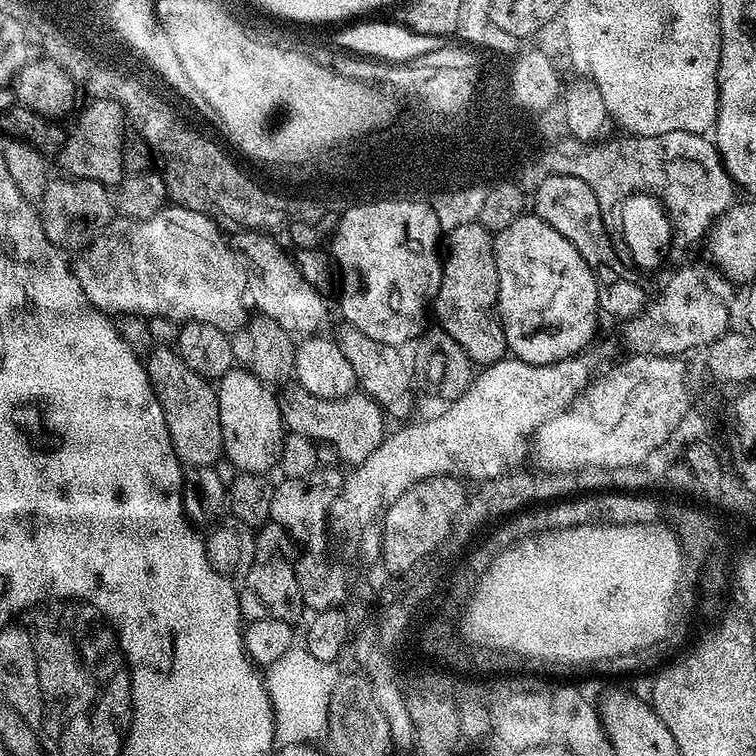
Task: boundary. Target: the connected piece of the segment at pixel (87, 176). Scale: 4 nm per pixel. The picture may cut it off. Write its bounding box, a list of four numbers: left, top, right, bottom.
[59,100,126,186]

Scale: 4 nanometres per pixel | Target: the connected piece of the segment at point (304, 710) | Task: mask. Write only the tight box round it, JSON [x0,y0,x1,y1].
[265,646,340,743]

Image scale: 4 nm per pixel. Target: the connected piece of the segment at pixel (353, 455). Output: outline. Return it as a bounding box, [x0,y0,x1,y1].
[280,387,386,466]

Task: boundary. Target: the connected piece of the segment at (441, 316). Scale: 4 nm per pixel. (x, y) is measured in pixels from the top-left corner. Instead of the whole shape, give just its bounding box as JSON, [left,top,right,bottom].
[434,222,508,366]

